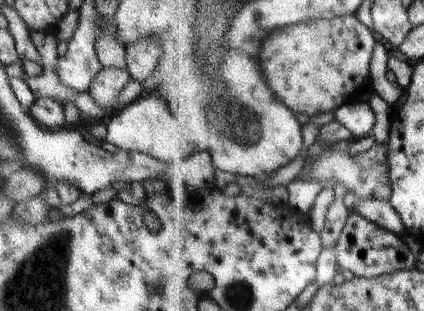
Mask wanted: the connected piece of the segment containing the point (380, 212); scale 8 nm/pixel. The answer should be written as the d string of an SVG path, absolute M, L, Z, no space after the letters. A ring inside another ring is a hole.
M366 199L359 200L354 206L353 212L362 214L368 220L376 221L376 224L387 228L390 232L405 236L408 234L406 223L403 216L394 208L391 201Z

